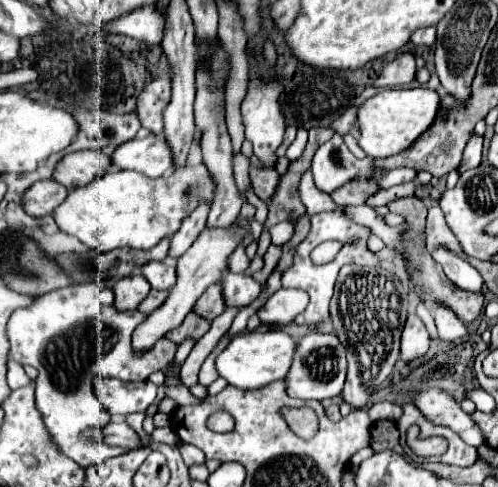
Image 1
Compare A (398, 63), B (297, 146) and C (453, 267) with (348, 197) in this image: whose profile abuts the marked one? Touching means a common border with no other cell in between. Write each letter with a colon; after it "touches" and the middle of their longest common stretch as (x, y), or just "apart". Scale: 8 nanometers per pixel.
A: apart
B: apart
C: apart

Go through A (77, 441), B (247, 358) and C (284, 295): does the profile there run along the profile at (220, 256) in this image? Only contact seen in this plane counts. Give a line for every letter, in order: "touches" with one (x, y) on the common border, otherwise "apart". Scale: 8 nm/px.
A: touches (134, 331)
B: apart
C: apart

